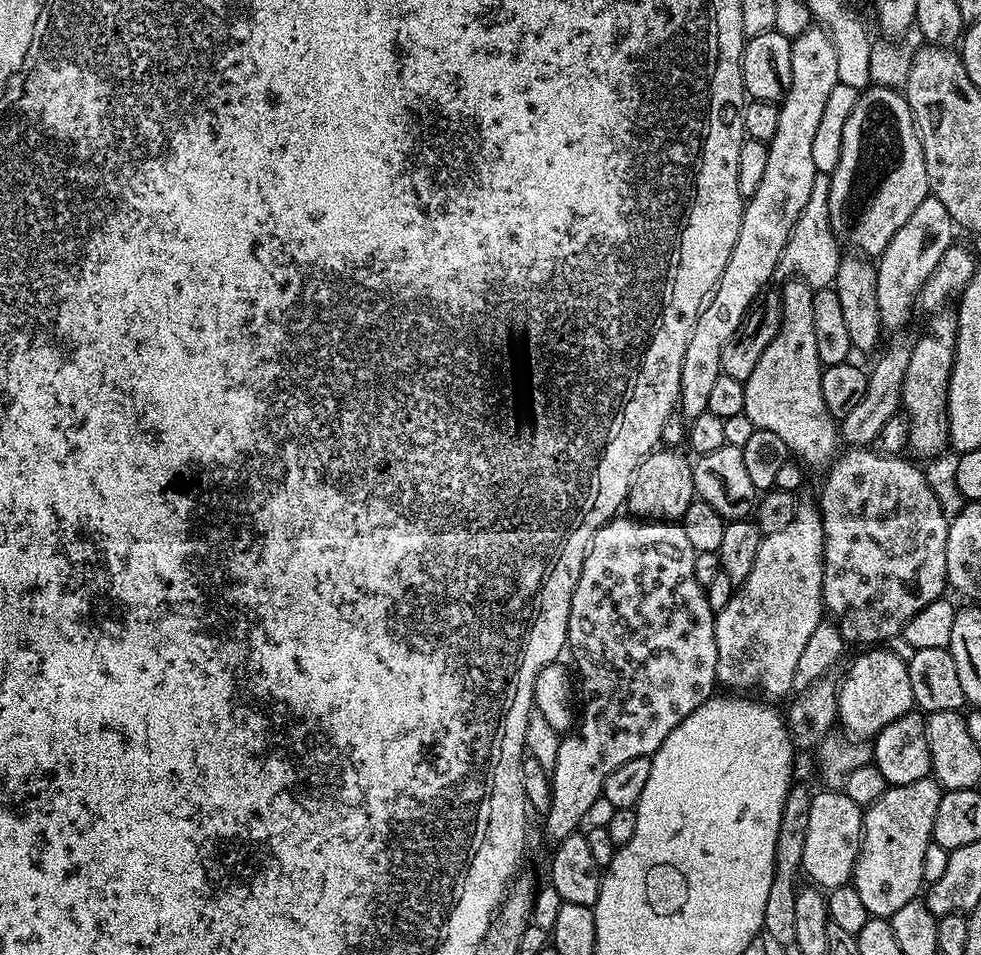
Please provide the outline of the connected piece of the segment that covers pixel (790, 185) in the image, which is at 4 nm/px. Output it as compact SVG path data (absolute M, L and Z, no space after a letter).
M809 26L792 40L790 90L778 104L780 109L778 130L768 144L766 171L762 177L762 183L752 196L747 197L738 230L738 242L734 242L730 262L726 262L726 270L722 270L722 278L716 284L716 291L712 293L710 299L705 303L703 312L700 313L700 321L694 326L694 330L690 334L690 342L686 346L686 358L682 358L678 408L685 421L691 422L694 418L698 418L698 414L708 411L714 382L722 374L720 370L722 346L726 346L727 340L734 335L734 330L738 330L738 326L742 322L746 310L754 302L754 298L758 298L758 294L771 285L768 283L776 276L776 267L782 258L782 250L786 246L802 210L806 210L810 190L814 190L814 178L818 175L813 157L814 134L818 131L818 121L822 119L822 109L830 98L830 90L834 90L836 84L839 84L839 78L834 43L831 42L823 28Z

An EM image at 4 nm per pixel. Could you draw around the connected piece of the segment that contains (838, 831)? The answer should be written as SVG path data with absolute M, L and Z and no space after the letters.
M820 790L810 802L810 822L802 851L801 869L813 885L831 890L849 883L860 853L860 837L864 831L864 813L842 790Z

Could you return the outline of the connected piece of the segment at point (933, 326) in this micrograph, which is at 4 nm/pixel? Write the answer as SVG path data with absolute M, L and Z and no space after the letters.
M952 306L937 308L927 317L928 336L915 337L910 366L906 366L906 378L902 386L900 402L908 422L907 451L913 457L931 458L940 455L948 443L948 387L956 357L958 334L957 309Z

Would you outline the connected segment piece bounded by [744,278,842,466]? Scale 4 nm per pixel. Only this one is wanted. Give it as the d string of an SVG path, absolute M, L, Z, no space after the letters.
M799 278L785 279L783 284L784 288L779 289L782 310L778 334L774 334L774 342L766 346L762 358L758 358L758 366L754 366L750 378L744 381L744 416L754 422L756 429L770 430L773 434L778 434L778 438L786 442L789 453L801 465L824 464L835 454L836 447L841 447L842 441L837 421L833 420L826 410L826 402L822 398L822 365L818 358L818 342L814 339L814 289Z

